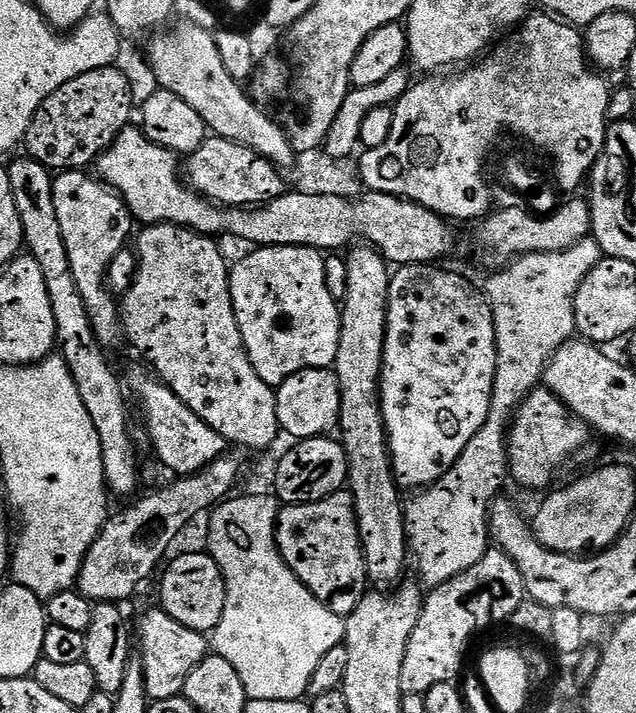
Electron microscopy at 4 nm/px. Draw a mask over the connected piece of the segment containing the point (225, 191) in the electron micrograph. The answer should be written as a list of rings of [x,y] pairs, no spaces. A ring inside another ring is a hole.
[[[209,135],[186,160],[187,183],[212,203],[229,208],[259,206],[283,196],[286,191],[284,176],[281,169],[254,150],[221,136]]]

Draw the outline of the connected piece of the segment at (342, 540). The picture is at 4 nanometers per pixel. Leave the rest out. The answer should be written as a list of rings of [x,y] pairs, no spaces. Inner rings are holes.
[[[341,490],[309,504],[289,504],[281,507],[276,518],[276,547],[286,566],[330,611],[347,617],[358,606],[370,588],[356,507],[352,493]]]

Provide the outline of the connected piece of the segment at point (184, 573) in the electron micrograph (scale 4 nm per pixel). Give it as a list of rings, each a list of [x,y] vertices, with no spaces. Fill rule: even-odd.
[[[204,550],[184,552],[177,560],[171,560],[167,561],[164,577],[160,580],[159,607],[190,630],[205,634],[215,632],[222,610],[226,610],[226,582],[218,562]]]

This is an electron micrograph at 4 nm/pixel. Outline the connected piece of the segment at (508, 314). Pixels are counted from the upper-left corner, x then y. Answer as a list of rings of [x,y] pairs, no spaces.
[[[595,238],[579,240],[577,244],[564,250],[558,250],[557,252],[529,252],[519,258],[513,259],[507,266],[501,267],[504,268],[501,272],[494,273],[485,284],[482,284],[482,291],[485,298],[488,299],[488,305],[492,311],[492,317],[494,318],[494,338],[496,339],[496,373],[494,374],[494,382],[492,383],[492,405],[490,406],[488,421],[480,427],[478,434],[474,434],[474,438],[470,438],[470,446],[466,446],[466,450],[462,450],[458,462],[454,462],[454,466],[437,484],[431,484],[429,488],[417,491],[415,495],[413,495],[416,497],[414,497],[412,501],[407,501],[407,503],[404,504],[404,525],[406,526],[406,534],[408,535],[410,560],[411,563],[416,563],[416,572],[420,575],[418,580],[421,585],[435,586],[445,584],[450,578],[462,574],[462,570],[470,570],[470,566],[474,566],[474,562],[478,562],[488,553],[490,547],[490,537],[488,535],[488,505],[493,498],[501,495],[500,487],[503,486],[504,479],[507,481],[510,476],[508,466],[509,425],[512,422],[513,416],[516,414],[516,409],[520,407],[520,404],[523,403],[525,398],[530,395],[531,392],[535,391],[541,383],[544,370],[548,367],[548,362],[551,360],[553,353],[555,353],[565,341],[573,339],[574,333],[576,332],[574,298],[578,294],[578,286],[582,286],[586,274],[590,270],[594,270],[594,266],[598,266],[598,262],[601,258],[600,244]]]

